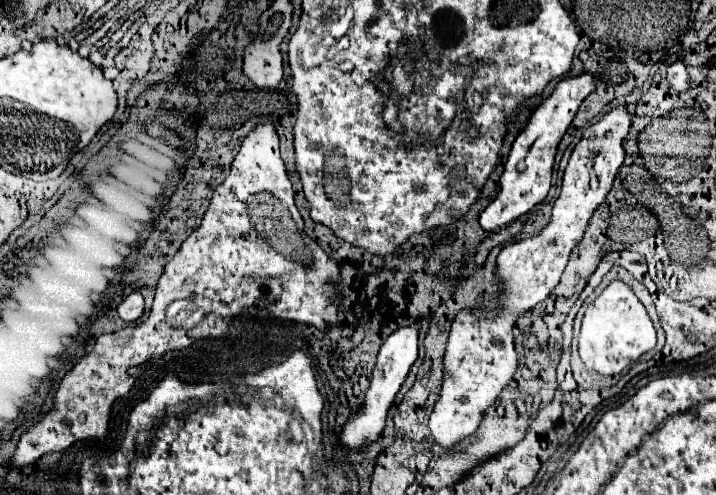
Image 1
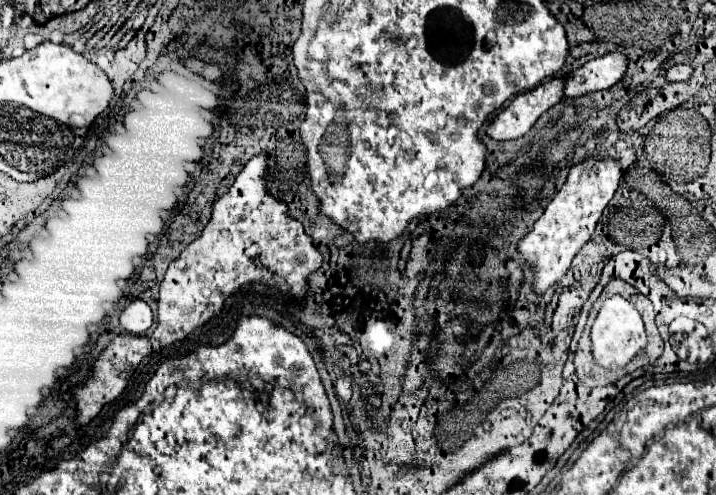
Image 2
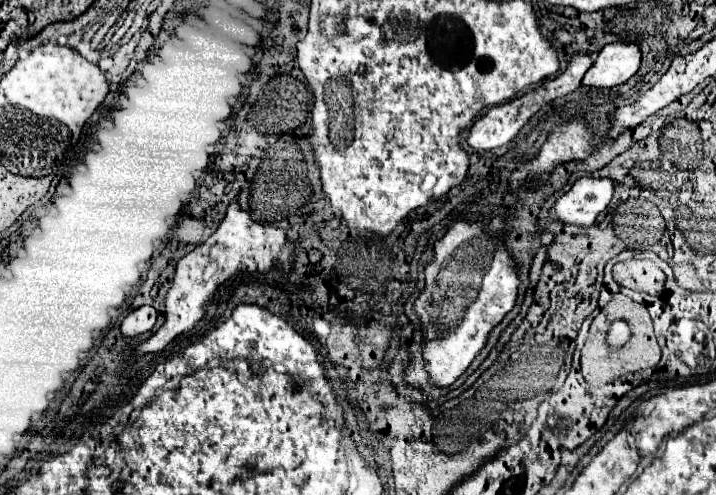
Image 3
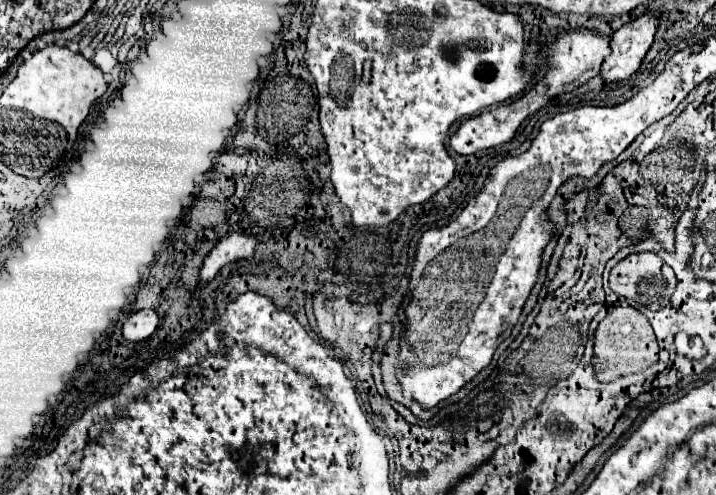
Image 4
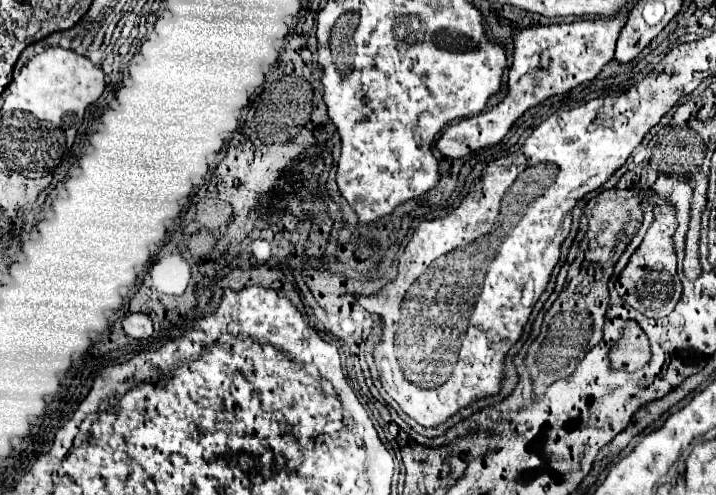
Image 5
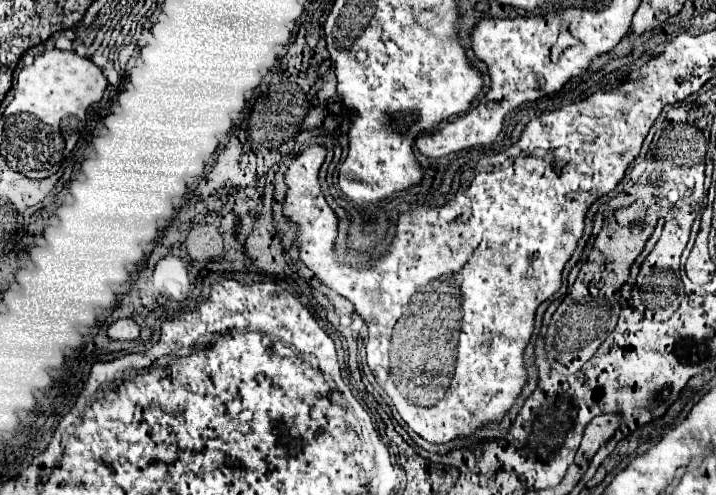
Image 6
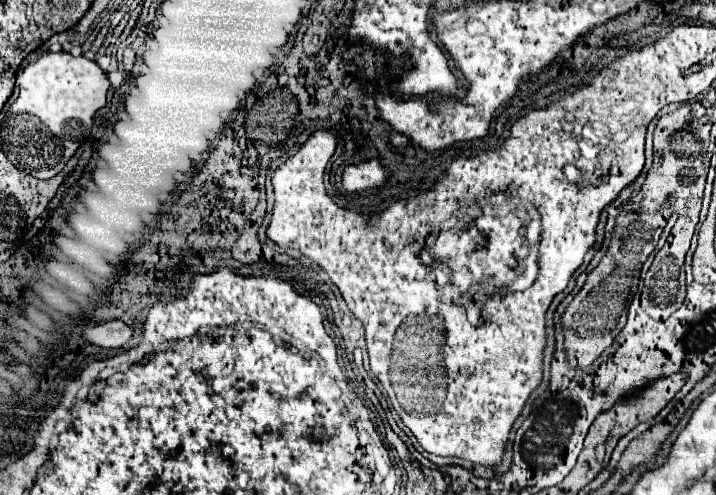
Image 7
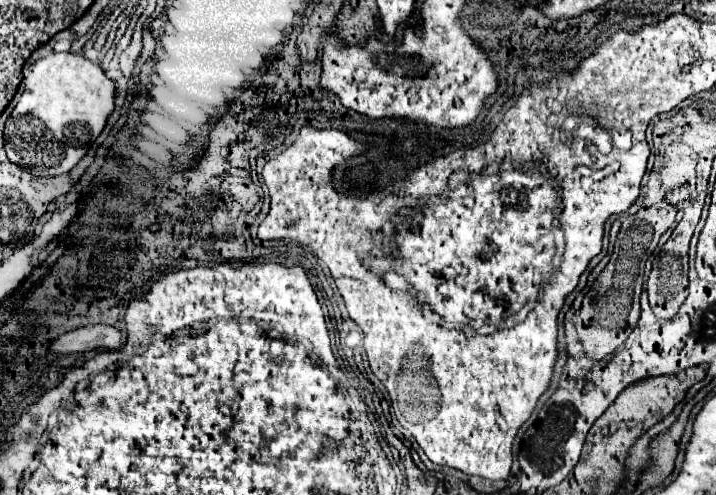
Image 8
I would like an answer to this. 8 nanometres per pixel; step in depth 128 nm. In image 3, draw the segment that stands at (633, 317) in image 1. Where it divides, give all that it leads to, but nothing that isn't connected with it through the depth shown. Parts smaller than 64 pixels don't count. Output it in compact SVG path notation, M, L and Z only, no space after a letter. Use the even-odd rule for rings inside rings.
M616 320L616 324L612 324L612 328L608 330L608 344L612 348L620 348L620 344L626 344L628 336L630 336L628 324L624 324L622 320Z

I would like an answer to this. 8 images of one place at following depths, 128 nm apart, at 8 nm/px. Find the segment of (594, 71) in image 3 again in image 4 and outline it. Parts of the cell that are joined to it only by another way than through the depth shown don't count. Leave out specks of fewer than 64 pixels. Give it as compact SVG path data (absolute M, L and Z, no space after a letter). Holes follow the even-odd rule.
M646 10L640 18L614 32L610 42L612 54L602 64L604 80L626 80L640 68L640 62L654 42L658 22L660 14Z

